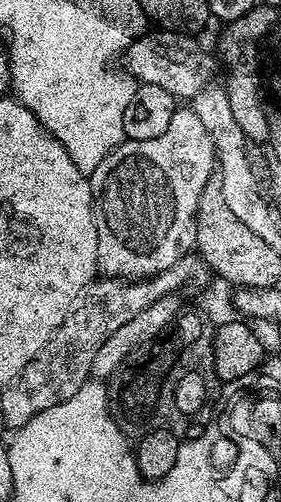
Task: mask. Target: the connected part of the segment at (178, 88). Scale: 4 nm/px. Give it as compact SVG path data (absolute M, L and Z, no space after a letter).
M147 31L125 52L126 70L140 84L157 86L181 101L189 101L206 88L218 70L216 56L205 51L193 38L177 31Z

